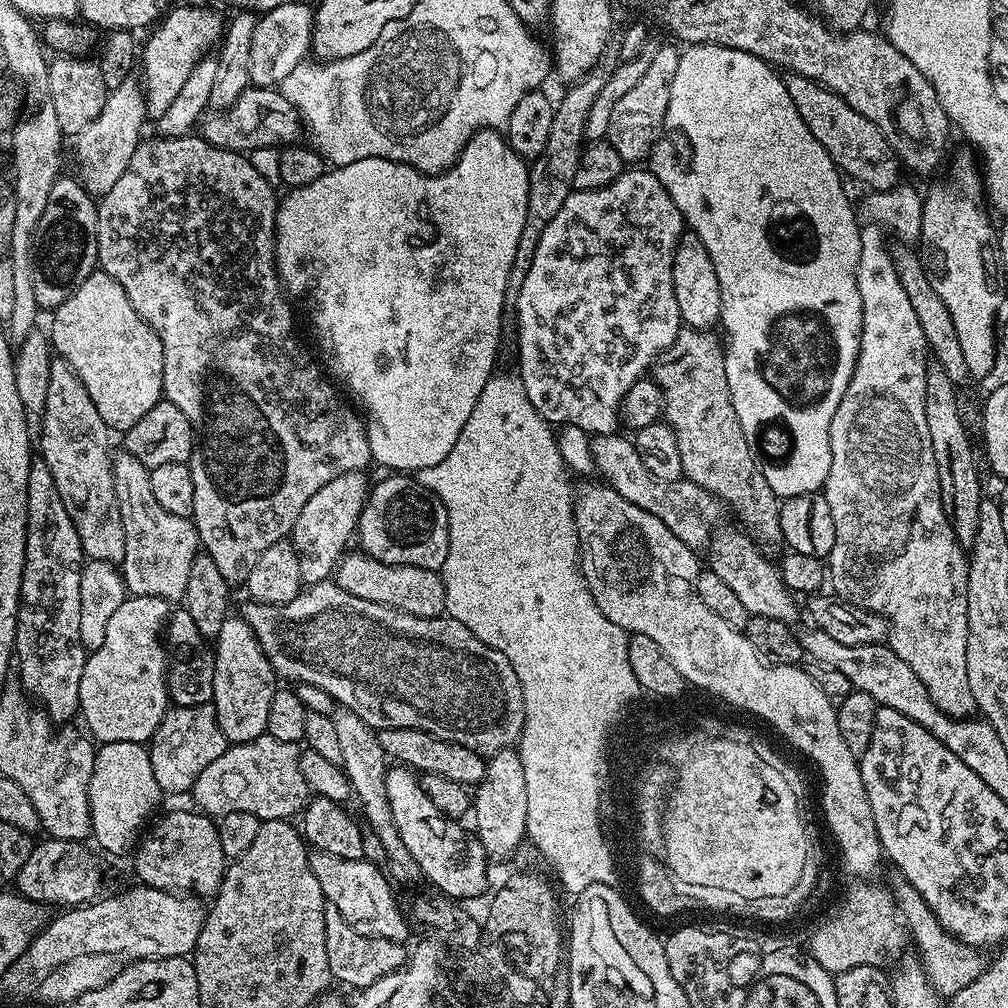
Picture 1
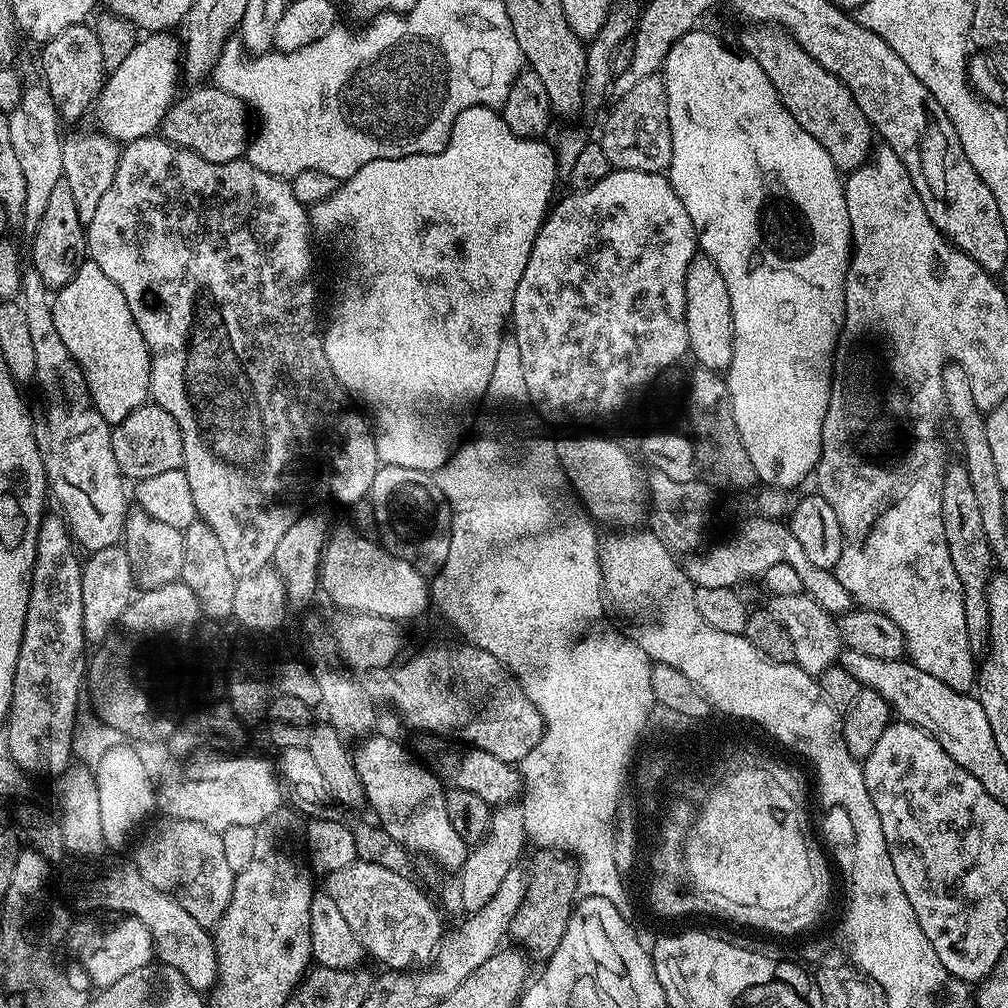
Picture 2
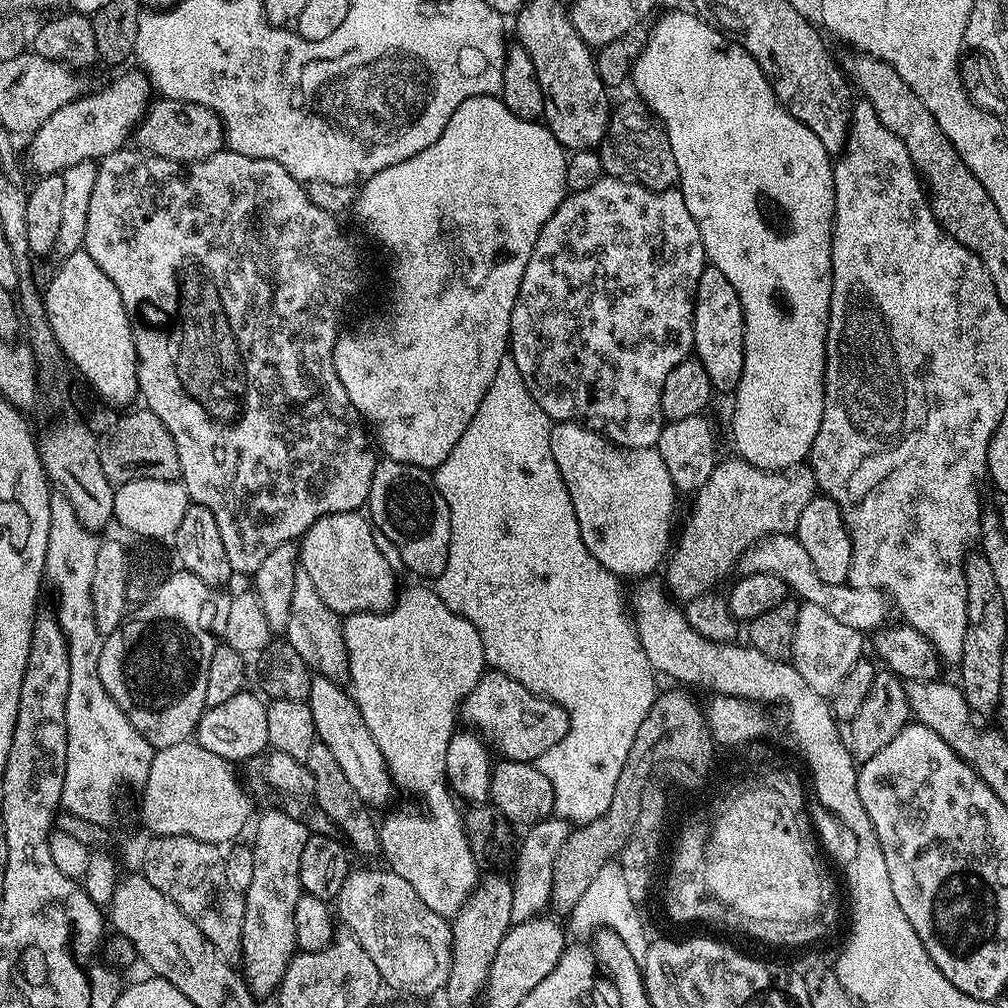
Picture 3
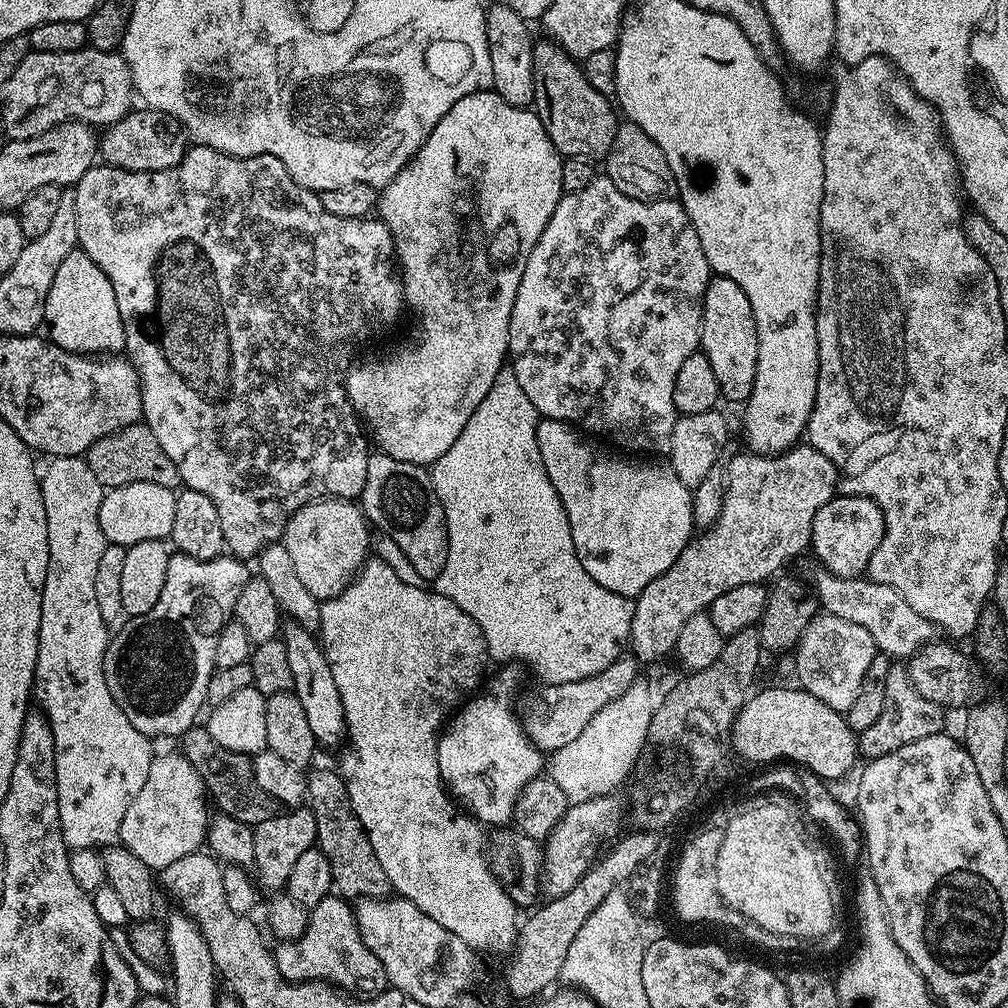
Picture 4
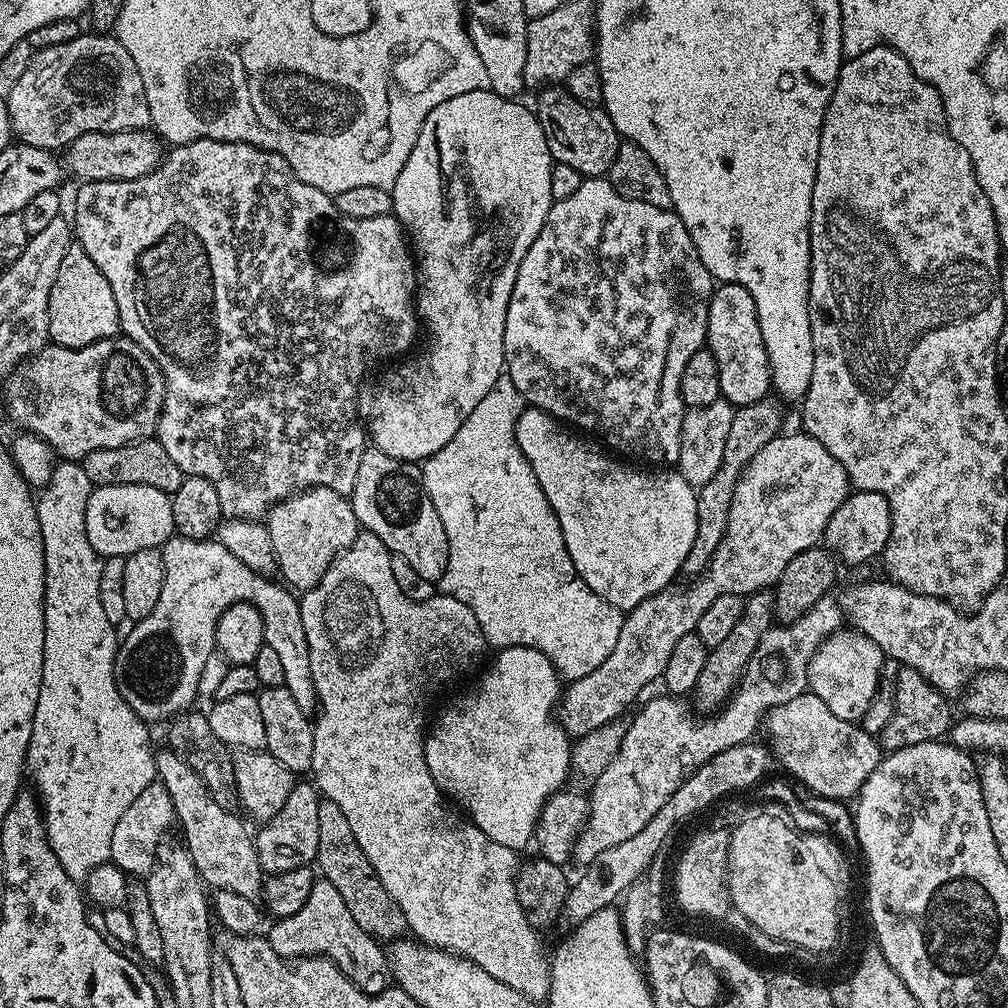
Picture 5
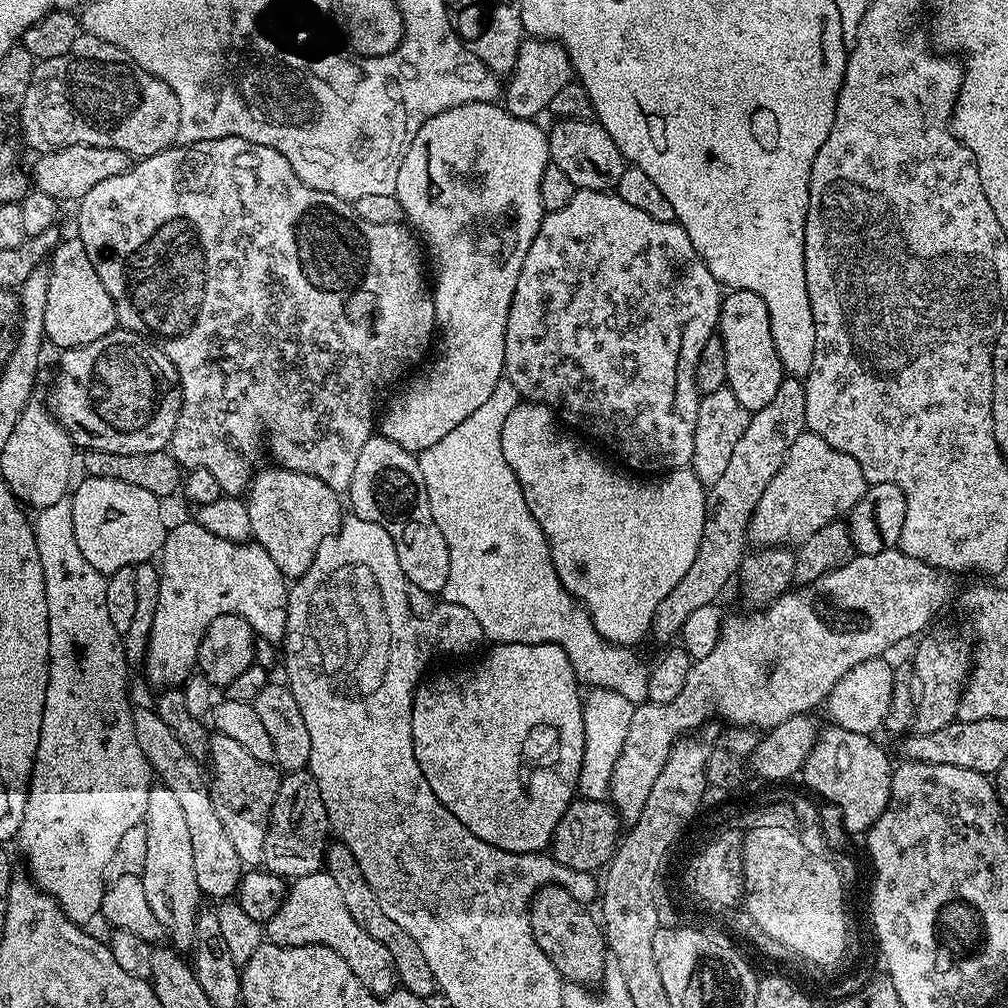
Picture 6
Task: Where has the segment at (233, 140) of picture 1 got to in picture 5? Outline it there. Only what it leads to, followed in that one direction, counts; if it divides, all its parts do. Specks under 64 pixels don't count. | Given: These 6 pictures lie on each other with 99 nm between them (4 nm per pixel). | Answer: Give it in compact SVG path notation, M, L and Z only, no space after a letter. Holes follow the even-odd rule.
M129 130L127 132L91 132L74 138L63 153L62 160L67 171L77 176L80 182L102 182L103 180L133 180L153 172L162 159L162 141L152 130Z

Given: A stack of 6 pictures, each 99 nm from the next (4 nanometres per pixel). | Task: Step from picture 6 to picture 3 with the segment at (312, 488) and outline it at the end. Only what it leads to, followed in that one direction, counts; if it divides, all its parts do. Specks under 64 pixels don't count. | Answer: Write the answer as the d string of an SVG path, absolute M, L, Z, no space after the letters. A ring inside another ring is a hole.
M354 511L318 518L298 541L299 567L314 582L322 602L342 618L355 612L387 612L398 599L396 572L376 540L369 517Z

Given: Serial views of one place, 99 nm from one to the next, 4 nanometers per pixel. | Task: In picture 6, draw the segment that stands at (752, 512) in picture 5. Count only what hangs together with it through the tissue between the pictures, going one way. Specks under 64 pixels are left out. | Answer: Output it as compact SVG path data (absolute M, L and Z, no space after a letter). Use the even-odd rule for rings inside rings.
M806 430L794 442L794 446L790 446L778 474L774 474L766 490L762 490L762 498L758 498L758 506L754 506L754 514L748 523L749 541L753 545L765 548L799 546L806 538L810 538L810 534L818 534L822 526L847 517L869 486L868 479L862 474L862 466L858 466L858 462L854 462L850 454L842 454L842 450L834 450L830 442Z

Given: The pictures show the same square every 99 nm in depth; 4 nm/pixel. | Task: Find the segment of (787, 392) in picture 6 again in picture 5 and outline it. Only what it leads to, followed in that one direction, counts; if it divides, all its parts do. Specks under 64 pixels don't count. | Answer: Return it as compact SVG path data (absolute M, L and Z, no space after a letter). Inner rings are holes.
M769 394L763 400L754 402L750 406L736 408L734 422L730 422L730 435L726 437L726 450L722 453L722 466L718 466L718 474L714 474L714 478L710 478L710 482L706 482L706 486L702 486L696 494L696 501L698 502L698 534L694 534L694 546L690 546L690 554L686 554L686 562L682 569L685 577L695 578L701 575L707 569L714 550L718 550L718 546L726 534L726 526L730 518L730 504L734 498L738 478L744 473L745 466L754 458L754 454L758 454L758 450L762 450L762 446L766 446L766 442L770 442L774 437L781 435L780 423L783 422L784 416L780 413L780 407L782 407L781 401L775 395Z

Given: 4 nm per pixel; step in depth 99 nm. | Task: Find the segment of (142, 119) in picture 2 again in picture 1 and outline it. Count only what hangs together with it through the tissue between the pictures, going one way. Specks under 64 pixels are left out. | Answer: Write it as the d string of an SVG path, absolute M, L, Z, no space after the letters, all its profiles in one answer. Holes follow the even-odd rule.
M176 6L159 21L158 27L151 33L153 36L149 38L148 45L142 48L145 76L142 91L149 117L158 118L166 114L170 102L178 98L178 90L182 90L186 78L190 78L190 70L194 70L198 61L205 59L219 45L225 27L225 21L220 21L216 13L206 8Z

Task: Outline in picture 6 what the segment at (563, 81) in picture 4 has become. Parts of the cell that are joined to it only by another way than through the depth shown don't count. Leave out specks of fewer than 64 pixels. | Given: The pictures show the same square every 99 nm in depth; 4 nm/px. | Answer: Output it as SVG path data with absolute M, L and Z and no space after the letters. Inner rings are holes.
M560 118L553 128L547 129L548 155L551 163L558 166L574 182L576 189L611 192L622 178L626 161L624 155L614 146L614 138L592 118Z

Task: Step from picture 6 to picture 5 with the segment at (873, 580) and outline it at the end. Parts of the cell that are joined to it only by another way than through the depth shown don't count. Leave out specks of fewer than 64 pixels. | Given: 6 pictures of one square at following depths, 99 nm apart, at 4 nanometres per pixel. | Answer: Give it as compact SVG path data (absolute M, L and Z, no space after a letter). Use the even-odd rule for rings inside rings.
M832 594L824 596L818 602L814 602L814 606L810 606L810 610L806 610L806 614L802 614L796 620L792 620L788 624L777 623L765 634L762 638L762 642L758 642L758 650L754 650L754 654L750 658L746 670L740 675L739 684L736 685L731 695L727 697L722 711L711 717L713 720L692 721L692 716L688 713L687 706L684 705L685 701L680 698L673 698L668 694L663 694L664 696L658 697L657 700L650 701L649 704L641 703L639 705L639 708L641 707L640 713L633 718L631 723L627 723L624 737L620 743L620 753L610 762L610 766L606 766L606 770L602 770L602 774L591 785L592 792L590 791L590 799L588 801L588 822L581 830L580 836L576 840L574 850L572 851L575 863L580 863L580 866L592 864L594 858L598 858L598 854L602 854L602 850L610 850L610 846L618 846L618 842L626 842L626 838L634 838L634 834L638 834L638 830L642 830L642 826L646 826L646 822L650 822L650 818L654 818L654 814L658 814L658 810L662 810L662 806L666 806L670 794L674 794L674 790L678 790L678 786L684 781L685 776L689 775L690 770L706 762L710 762L710 758L714 758L714 754L718 754L722 750L730 750L730 746L749 743L749 741L755 737L752 735L755 734L756 728L758 732L758 729L763 725L765 716L767 716L770 710L774 710L774 706L782 706L784 702L790 702L792 698L798 698L803 692L808 691L808 667L810 666L810 658L816 653L818 646L822 646L822 642L827 636L841 631L844 623L844 612L840 609L840 601Z

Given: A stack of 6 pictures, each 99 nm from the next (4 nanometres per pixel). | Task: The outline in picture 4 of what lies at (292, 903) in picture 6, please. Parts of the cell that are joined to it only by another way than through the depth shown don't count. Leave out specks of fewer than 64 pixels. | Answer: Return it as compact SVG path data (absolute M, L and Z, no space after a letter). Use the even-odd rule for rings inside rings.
M329 894L311 908L308 925L301 936L275 946L276 969L290 982L323 980L340 990L365 988L368 994L379 994L389 987L382 962L378 962L376 955L360 937L353 905L339 894Z

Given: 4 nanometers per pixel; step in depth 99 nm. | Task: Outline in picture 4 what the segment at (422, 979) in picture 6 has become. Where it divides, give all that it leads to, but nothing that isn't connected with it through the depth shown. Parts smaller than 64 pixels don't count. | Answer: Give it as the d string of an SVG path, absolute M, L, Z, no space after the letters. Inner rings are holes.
M313 767L307 773L306 804L314 814L316 844L330 862L335 891L345 898L353 898L352 896L356 896L355 898L387 897L390 885L386 878L386 870L382 870L382 862L378 862L374 854L374 846L370 846L370 838L366 838L366 830L358 814L354 814L348 785L345 784L339 771L332 769L331 772L328 768L315 768Z

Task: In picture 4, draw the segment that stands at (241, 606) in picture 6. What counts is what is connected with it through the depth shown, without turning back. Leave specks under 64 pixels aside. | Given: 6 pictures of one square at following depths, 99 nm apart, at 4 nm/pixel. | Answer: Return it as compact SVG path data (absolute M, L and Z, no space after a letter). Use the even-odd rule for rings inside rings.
M172 554L158 602L146 614L125 619L119 625L120 633L117 636L115 633L109 639L104 659L106 686L110 686L114 702L122 706L122 714L126 714L130 722L134 722L134 730L138 730L143 736L180 738L197 723L196 715L199 714L200 707L205 707L208 683L216 668L216 635L229 623L233 615L238 594L242 594L250 578L248 567L245 561L228 554L213 560ZM288 622L283 625L282 639L286 646L286 659L290 662L290 674L294 678L292 691L296 693L298 702L302 702L302 710L306 710L306 719L310 730L314 730L317 745L336 744L339 740L341 743L346 736L342 698L334 683L332 666L324 657L317 637L300 624Z

